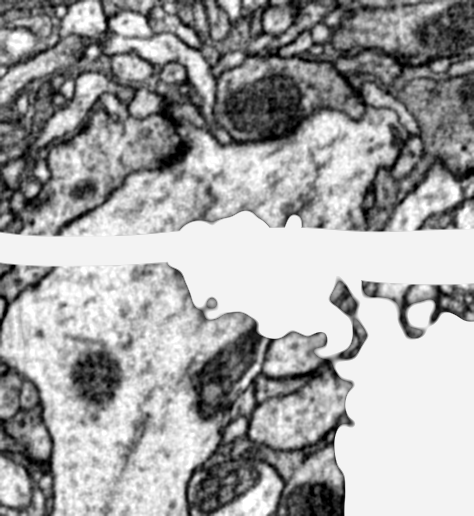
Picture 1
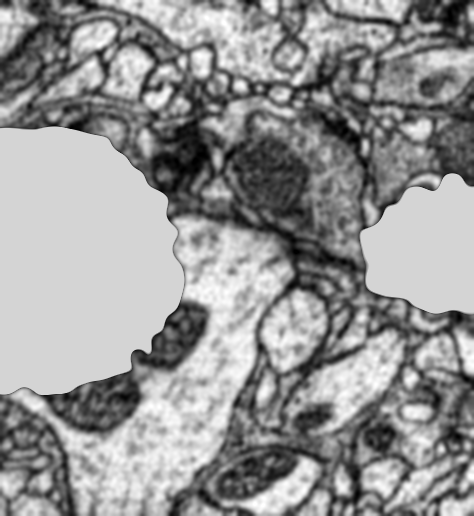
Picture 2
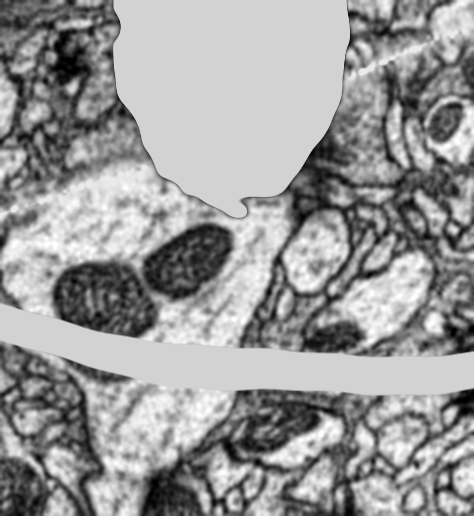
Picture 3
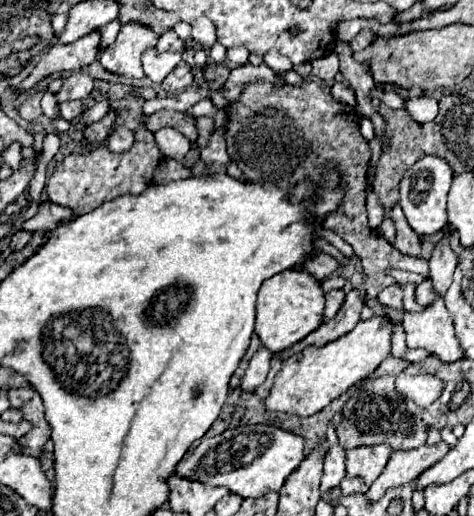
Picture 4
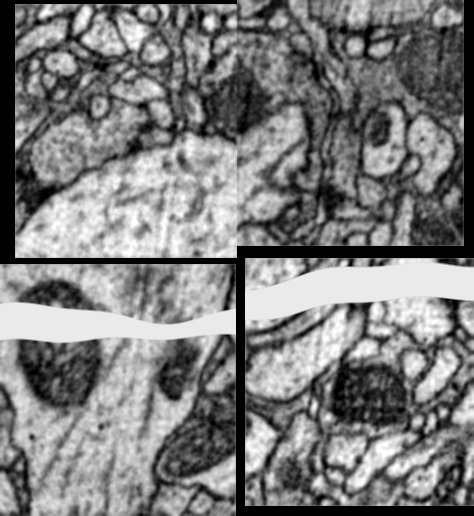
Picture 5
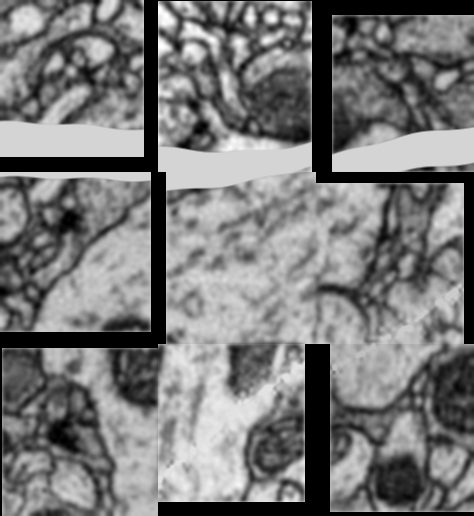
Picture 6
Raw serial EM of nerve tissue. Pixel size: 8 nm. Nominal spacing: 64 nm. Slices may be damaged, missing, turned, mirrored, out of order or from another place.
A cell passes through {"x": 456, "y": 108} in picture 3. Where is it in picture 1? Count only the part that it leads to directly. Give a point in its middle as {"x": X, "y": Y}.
{"x": 441, "y": 192}

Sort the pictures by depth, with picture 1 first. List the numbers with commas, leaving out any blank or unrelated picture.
1, 6, 5, 4, 2, 3

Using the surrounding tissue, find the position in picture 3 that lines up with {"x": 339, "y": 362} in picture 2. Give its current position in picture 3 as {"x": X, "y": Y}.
{"x": 356, "y": 290}

